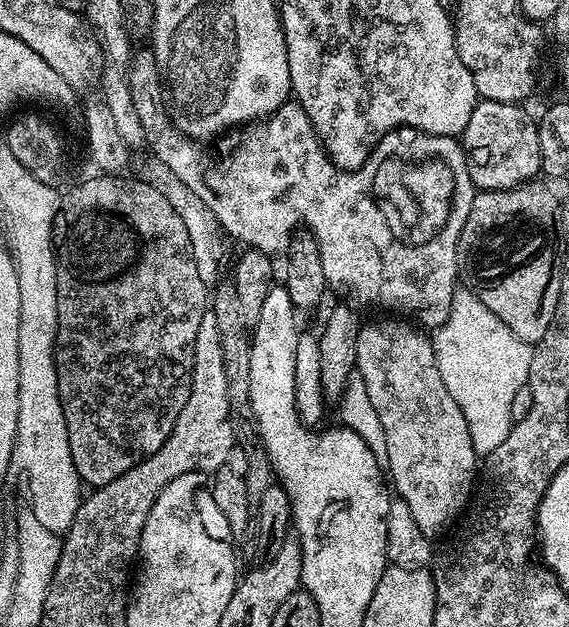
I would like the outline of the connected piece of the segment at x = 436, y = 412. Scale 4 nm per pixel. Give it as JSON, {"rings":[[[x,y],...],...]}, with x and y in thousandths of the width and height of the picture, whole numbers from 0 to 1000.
{"rings":[[[692,504],[673,507],[678,509],[659,520],[634,522],[629,526],[626,593],[640,606],[640,619],[647,619],[647,638],[654,638],[661,663],[668,663],[668,676],[675,683],[677,748],[691,786],[710,804],[717,804],[731,836],[738,836],[738,848],[752,855],[782,853],[807,831],[808,821],[828,799],[837,780],[837,758],[844,750],[844,730],[833,721],[822,670],[815,670],[808,644],[794,638],[787,619],[780,619],[780,600],[773,600],[773,587],[766,581],[761,544],[750,534],[747,539],[742,534],[747,531],[733,518],[719,520],[714,515],[719,512]]]}

